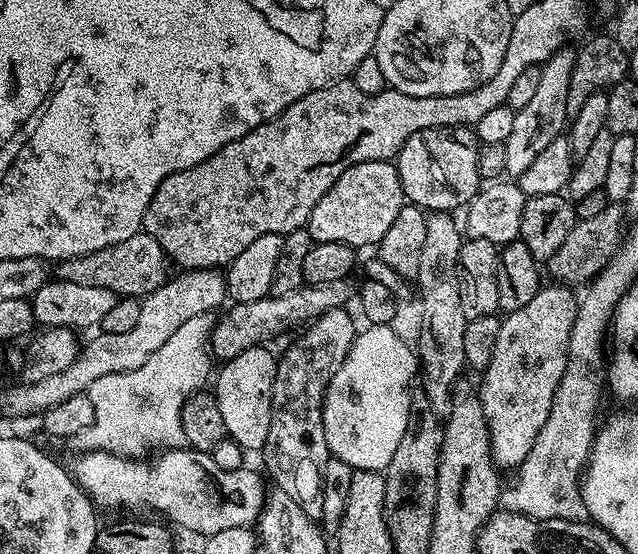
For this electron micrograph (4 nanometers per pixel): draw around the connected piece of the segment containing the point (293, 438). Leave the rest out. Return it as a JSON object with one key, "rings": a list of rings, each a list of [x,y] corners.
{"rings":[[[346,308],[327,310],[318,318],[311,321],[300,332],[299,338],[284,351],[278,358],[276,367],[275,382],[272,385],[272,419],[269,422],[268,438],[261,450],[263,465],[267,468],[266,476],[272,477],[274,488],[285,491],[297,507],[309,515],[309,519],[316,523],[322,522],[321,499],[323,498],[323,472],[329,460],[327,444],[325,443],[325,423],[323,422],[323,400],[327,394],[329,383],[333,375],[345,363],[345,355],[349,355],[351,344],[357,336],[355,321],[347,314]]]}

